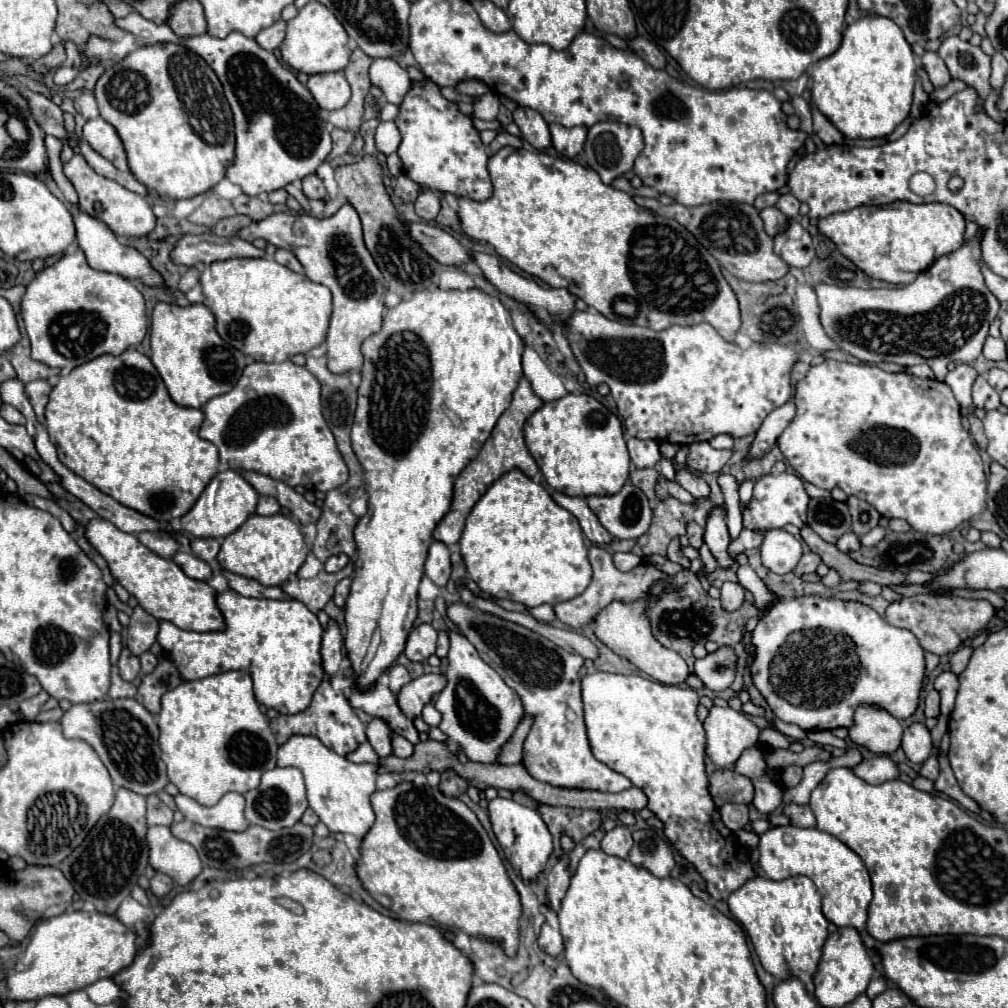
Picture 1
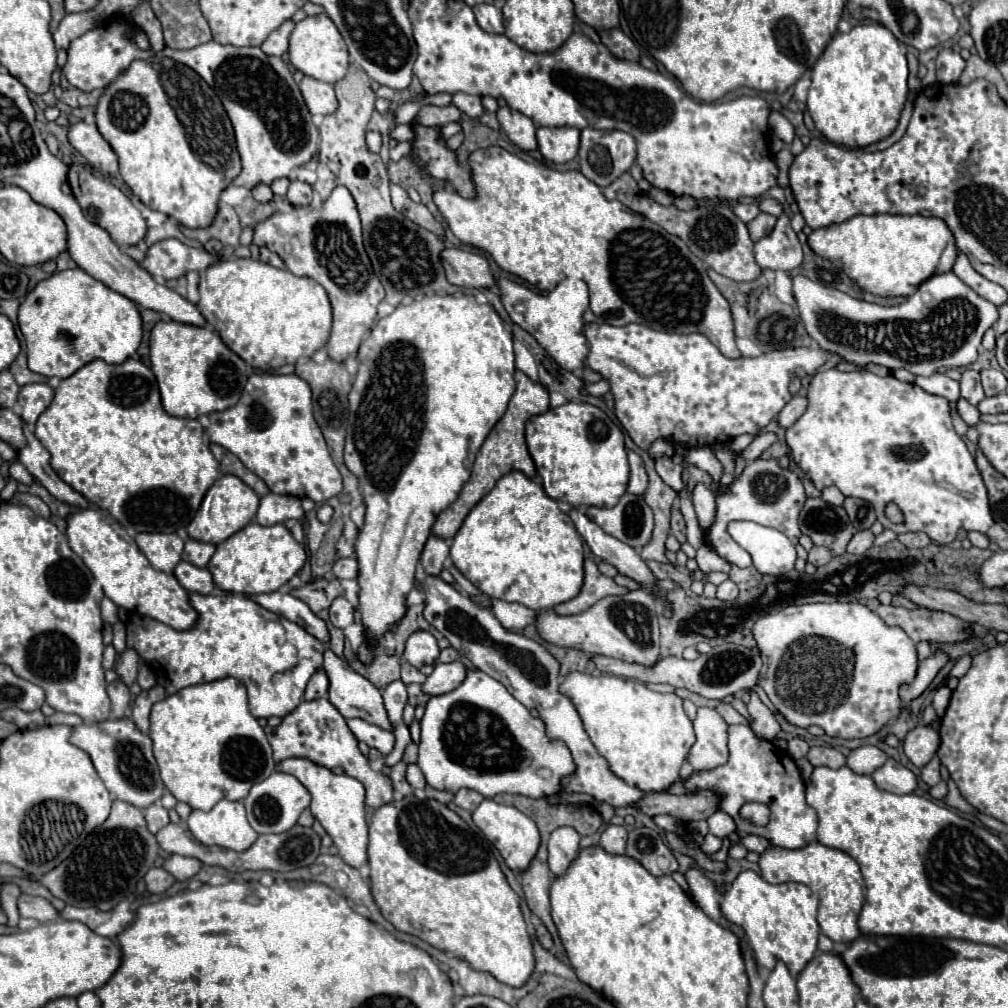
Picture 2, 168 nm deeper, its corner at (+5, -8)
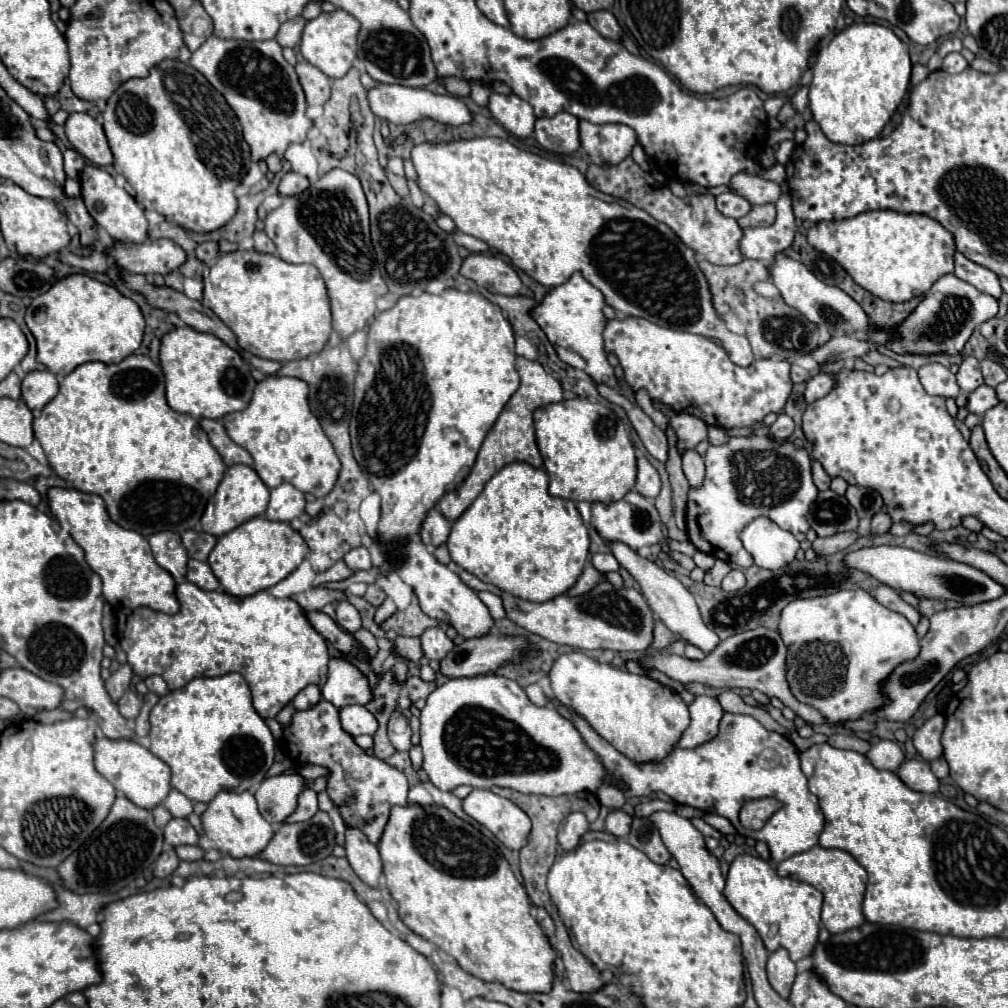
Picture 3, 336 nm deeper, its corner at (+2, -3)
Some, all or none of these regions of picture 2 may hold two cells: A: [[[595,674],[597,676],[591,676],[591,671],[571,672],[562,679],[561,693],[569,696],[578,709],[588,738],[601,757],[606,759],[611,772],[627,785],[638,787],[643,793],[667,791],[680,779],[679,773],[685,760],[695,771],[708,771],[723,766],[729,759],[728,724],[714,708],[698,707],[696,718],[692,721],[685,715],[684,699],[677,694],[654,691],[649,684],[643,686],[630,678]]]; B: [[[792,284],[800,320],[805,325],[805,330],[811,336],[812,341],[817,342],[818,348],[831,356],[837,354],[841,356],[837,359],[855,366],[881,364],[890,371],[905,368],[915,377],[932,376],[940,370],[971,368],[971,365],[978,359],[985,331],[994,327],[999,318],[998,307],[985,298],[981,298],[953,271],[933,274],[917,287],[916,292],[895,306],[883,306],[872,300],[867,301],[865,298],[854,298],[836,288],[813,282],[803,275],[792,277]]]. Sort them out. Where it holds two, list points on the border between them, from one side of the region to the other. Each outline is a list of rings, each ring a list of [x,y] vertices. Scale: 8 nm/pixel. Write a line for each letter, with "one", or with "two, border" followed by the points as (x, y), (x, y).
A: two, border (692, 721), (695, 741), (688, 752), (687, 759)
B: one

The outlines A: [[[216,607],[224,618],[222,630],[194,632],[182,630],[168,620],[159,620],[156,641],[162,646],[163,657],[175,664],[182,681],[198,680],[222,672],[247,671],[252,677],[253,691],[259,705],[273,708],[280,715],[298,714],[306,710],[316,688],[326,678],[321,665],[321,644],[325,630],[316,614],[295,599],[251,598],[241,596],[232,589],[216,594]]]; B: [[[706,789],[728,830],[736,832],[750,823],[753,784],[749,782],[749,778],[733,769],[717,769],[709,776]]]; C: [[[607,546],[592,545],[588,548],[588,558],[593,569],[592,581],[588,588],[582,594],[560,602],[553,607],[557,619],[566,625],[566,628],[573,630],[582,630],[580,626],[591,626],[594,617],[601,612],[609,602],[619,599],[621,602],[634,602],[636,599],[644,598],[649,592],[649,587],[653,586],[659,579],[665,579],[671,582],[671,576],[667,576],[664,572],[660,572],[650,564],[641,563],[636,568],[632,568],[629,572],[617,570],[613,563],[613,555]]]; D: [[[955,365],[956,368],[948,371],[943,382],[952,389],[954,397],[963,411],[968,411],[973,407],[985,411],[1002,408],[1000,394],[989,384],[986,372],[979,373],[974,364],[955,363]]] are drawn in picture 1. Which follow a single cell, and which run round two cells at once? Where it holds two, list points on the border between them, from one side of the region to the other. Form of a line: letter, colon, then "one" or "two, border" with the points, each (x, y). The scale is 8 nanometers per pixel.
A: one
B: two, border (749, 806), (745, 803), (729, 802), (719, 809)
C: one
D: two, border (978, 372), (971, 386), (973, 406)

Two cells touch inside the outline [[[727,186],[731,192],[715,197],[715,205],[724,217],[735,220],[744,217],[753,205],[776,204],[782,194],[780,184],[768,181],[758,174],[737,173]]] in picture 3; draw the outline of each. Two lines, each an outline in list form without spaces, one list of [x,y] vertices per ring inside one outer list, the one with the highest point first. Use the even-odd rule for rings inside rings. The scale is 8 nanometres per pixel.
[[[740,172],[727,183],[731,193],[744,197],[750,205],[765,205],[775,203],[781,197],[780,184],[768,181],[758,174]]]
[[[721,193],[715,197],[716,209],[720,211],[724,217],[731,217],[735,220],[744,217],[752,208],[750,202],[746,201],[744,197],[735,195],[735,193]]]

